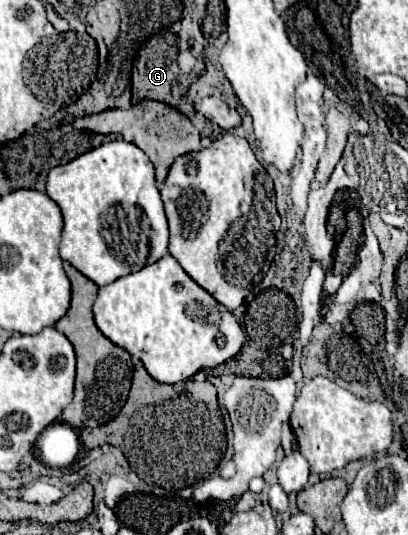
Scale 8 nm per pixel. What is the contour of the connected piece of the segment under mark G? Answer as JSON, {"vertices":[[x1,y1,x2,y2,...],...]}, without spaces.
{"vertices":[[163,32,159,36,153,36,141,50,139,50,139,56,137,56,137,62,135,62,135,68,133,68,133,76,131,76,131,92,133,92,133,102,139,102,139,100,159,100,163,104,169,104,173,106,175,110,183,112,191,122,193,126,201,132,201,136,211,136,213,134,213,126,211,122,199,114,193,104,187,100,187,94,185,94,185,86,181,84,181,76,179,76,179,66,177,66,177,36,173,32]]}

